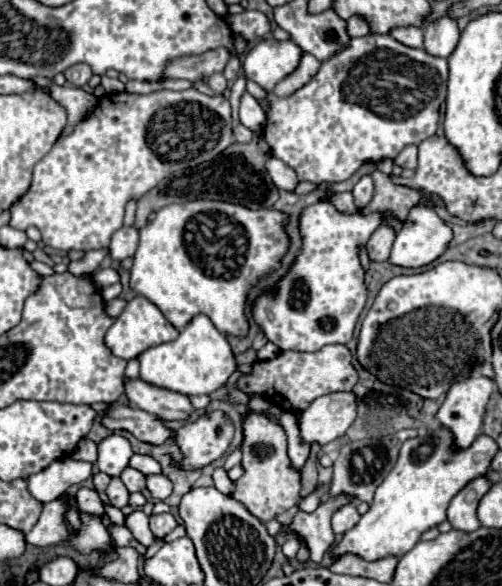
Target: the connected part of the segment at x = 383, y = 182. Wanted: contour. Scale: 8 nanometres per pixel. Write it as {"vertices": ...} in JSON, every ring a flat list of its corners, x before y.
{"vertices":[[374,170,372,172,372,178,374,178,374,186,376,186,376,192,374,192,374,198,370,200,370,204,366,208,362,208,362,212,382,212,382,210,390,210,392,214,396,214,398,218,404,218,402,214,408,214,408,210,422,198,426,196,430,200,430,204,440,202,438,196,434,194,422,194,422,192,416,192,416,190,410,190,406,186,396,186,390,182,390,178,386,174,382,174,380,170]]}

